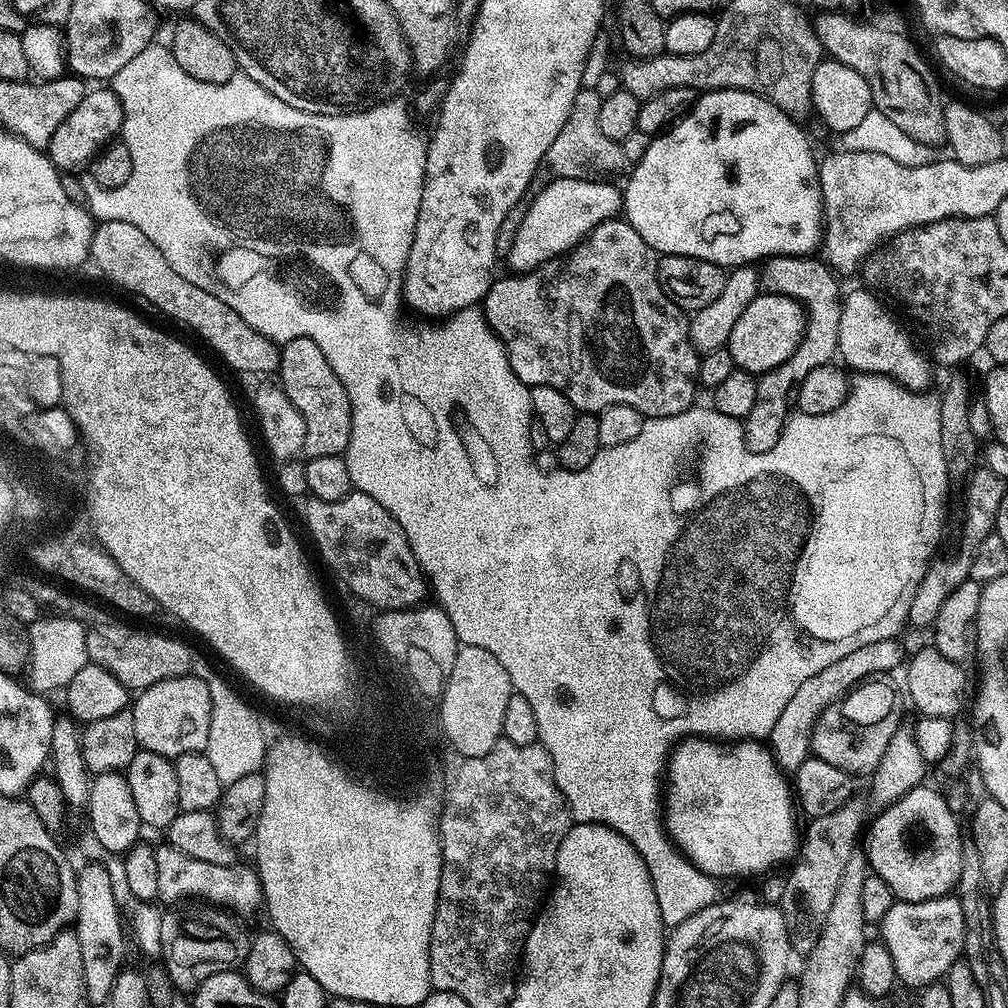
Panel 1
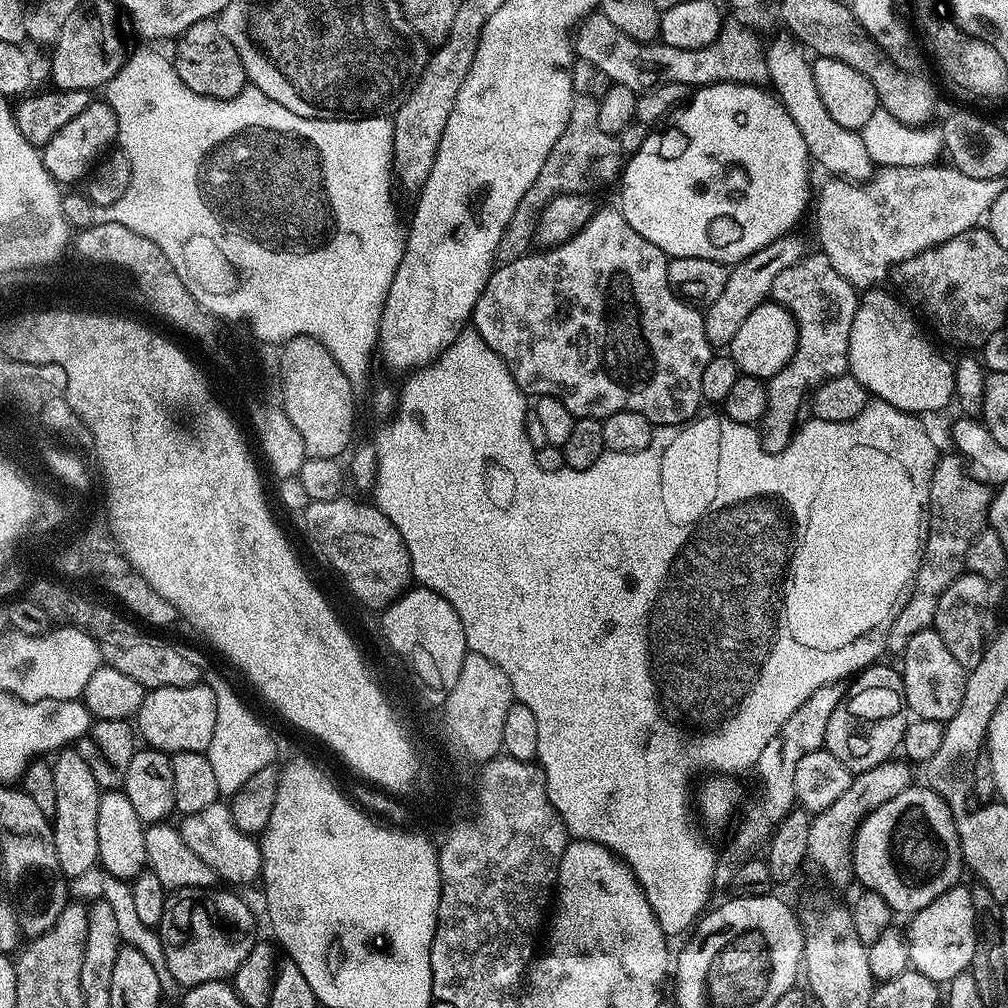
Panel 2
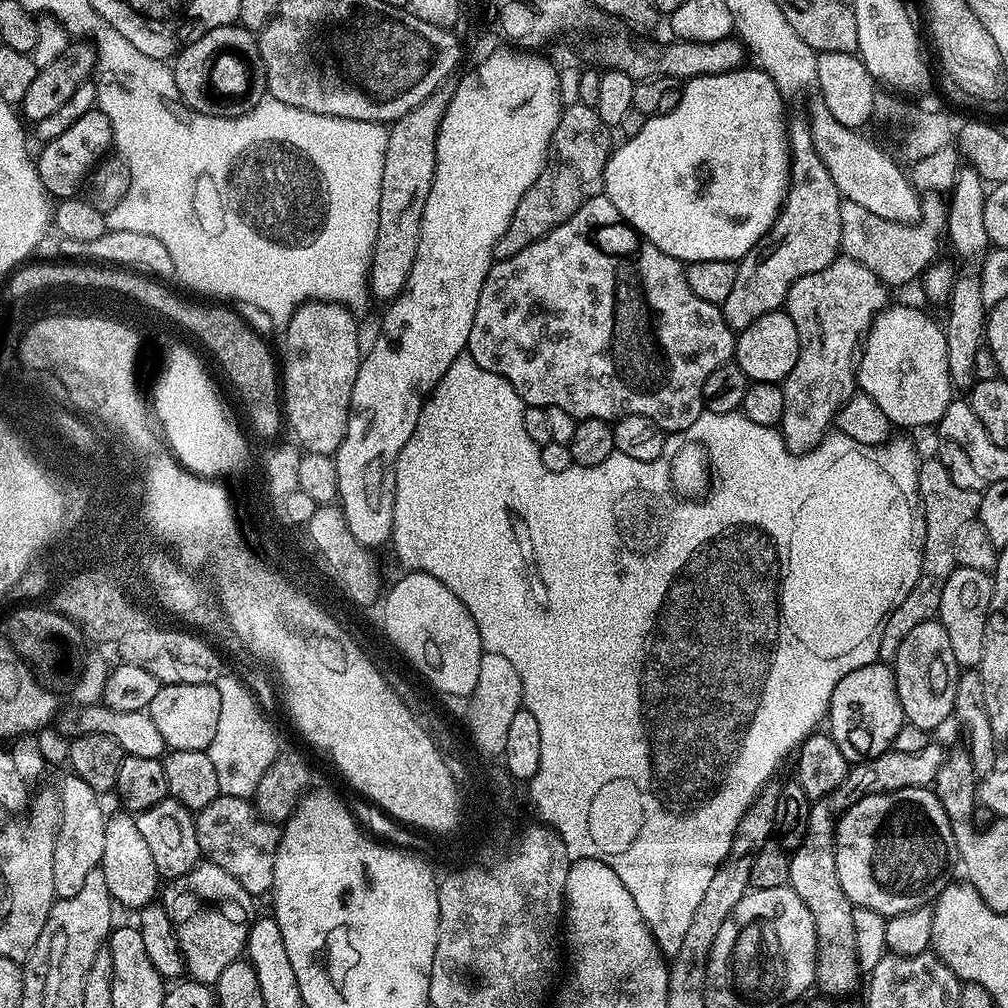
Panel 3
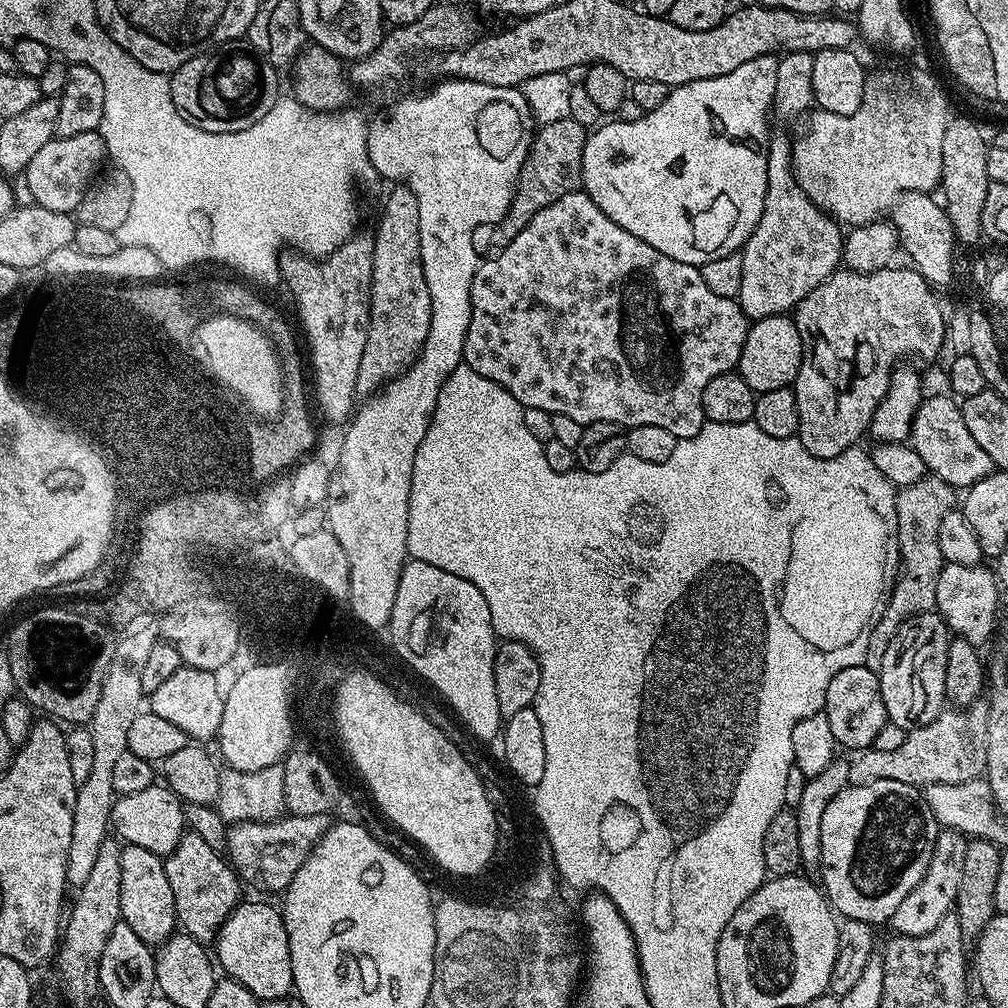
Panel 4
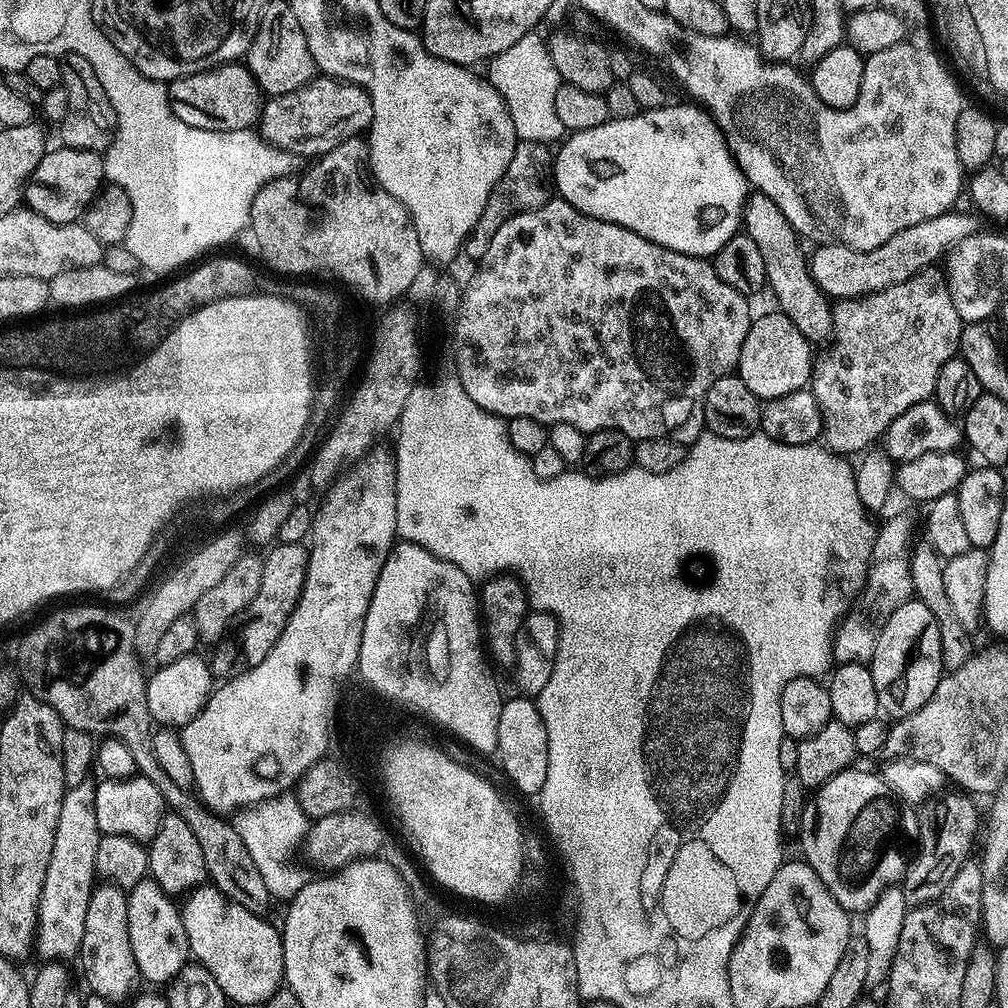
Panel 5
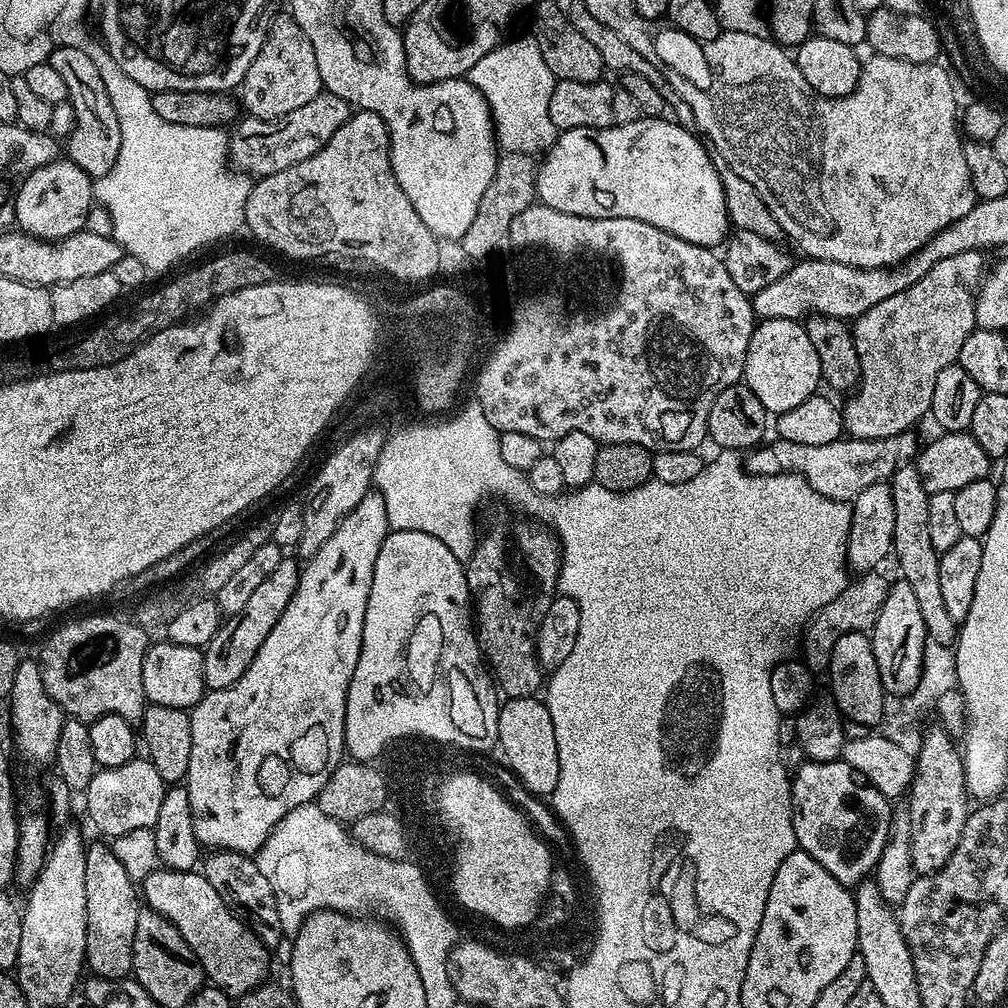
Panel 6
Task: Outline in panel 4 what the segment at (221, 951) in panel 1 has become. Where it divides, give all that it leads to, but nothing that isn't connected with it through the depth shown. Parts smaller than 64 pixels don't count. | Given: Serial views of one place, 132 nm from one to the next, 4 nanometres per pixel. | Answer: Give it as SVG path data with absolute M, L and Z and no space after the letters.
M194 834L185 835L184 839L177 843L171 855L164 860L164 869L166 878L170 878L170 890L174 890L174 906L179 927L201 942L215 941L220 927L225 924L242 900L240 896L242 880L236 869L217 849L206 846L206 842L202 842L202 838Z

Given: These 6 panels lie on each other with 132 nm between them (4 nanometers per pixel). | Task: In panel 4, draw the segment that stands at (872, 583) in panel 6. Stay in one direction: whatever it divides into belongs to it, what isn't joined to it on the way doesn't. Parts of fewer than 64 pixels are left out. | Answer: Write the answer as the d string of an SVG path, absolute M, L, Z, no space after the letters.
M925 474L918 482L897 491L898 530L896 537L900 543L898 575L883 617L880 623L873 627L870 634L870 642L866 649L867 667L873 670L879 669L886 646L890 646L896 629L902 621L909 620L920 612L930 612L935 609L938 574L945 566L942 550L938 550L938 528L942 526L942 518L946 518L946 514L953 511L955 504L952 503L955 500L957 503L958 496L952 485L931 474Z

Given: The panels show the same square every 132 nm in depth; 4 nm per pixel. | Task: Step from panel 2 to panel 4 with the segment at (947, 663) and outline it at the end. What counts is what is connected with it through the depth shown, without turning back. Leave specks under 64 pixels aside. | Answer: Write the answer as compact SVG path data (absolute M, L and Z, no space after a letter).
M920 612L904 620L886 646L878 669L882 702L889 721L906 730L921 728L939 716L945 707L946 650L950 639L948 623L939 612Z

